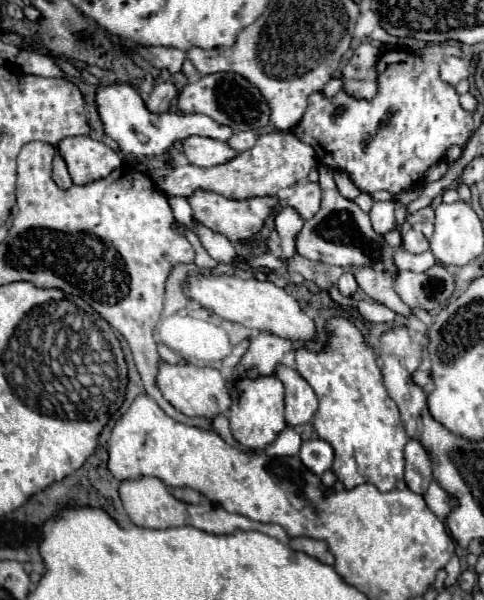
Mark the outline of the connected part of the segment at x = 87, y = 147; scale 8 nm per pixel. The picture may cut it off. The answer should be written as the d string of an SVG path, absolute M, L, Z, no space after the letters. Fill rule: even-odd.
M90 136L64 138L60 142L60 154L66 160L68 172L74 184L90 184L94 180L106 178L112 168L118 166L118 154L106 144L92 140ZM114 156L114 166L110 158Z

